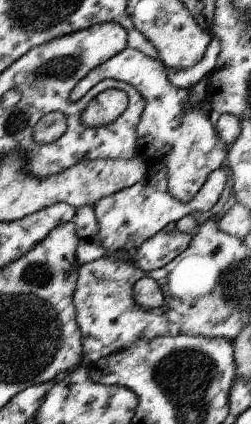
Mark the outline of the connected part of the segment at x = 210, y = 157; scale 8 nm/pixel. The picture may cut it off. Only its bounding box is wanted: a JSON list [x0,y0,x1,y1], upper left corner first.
[71,47,226,203]

